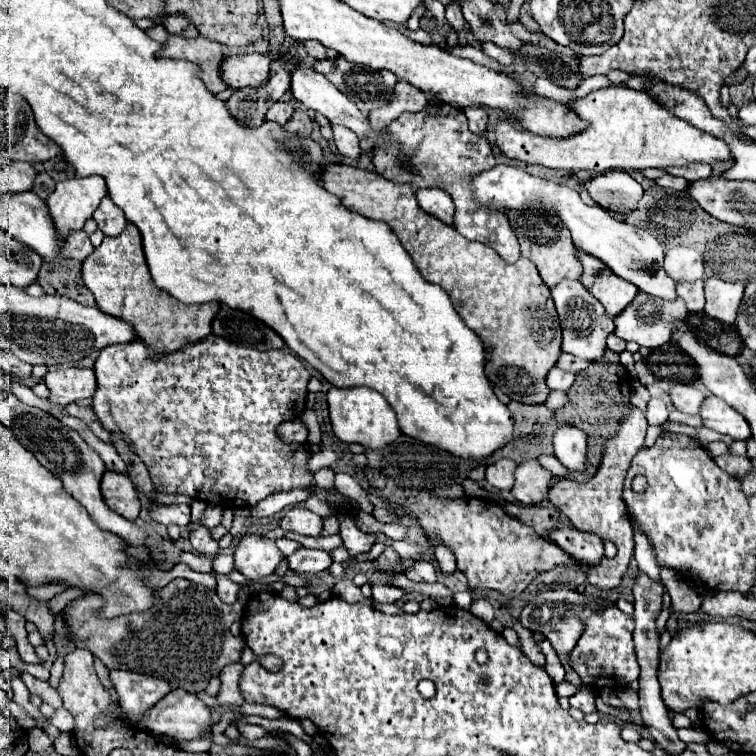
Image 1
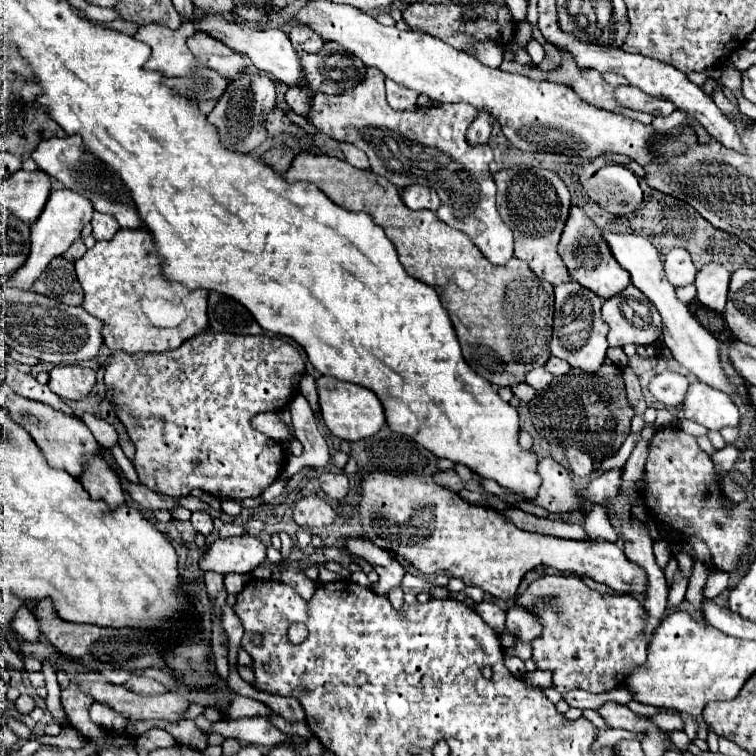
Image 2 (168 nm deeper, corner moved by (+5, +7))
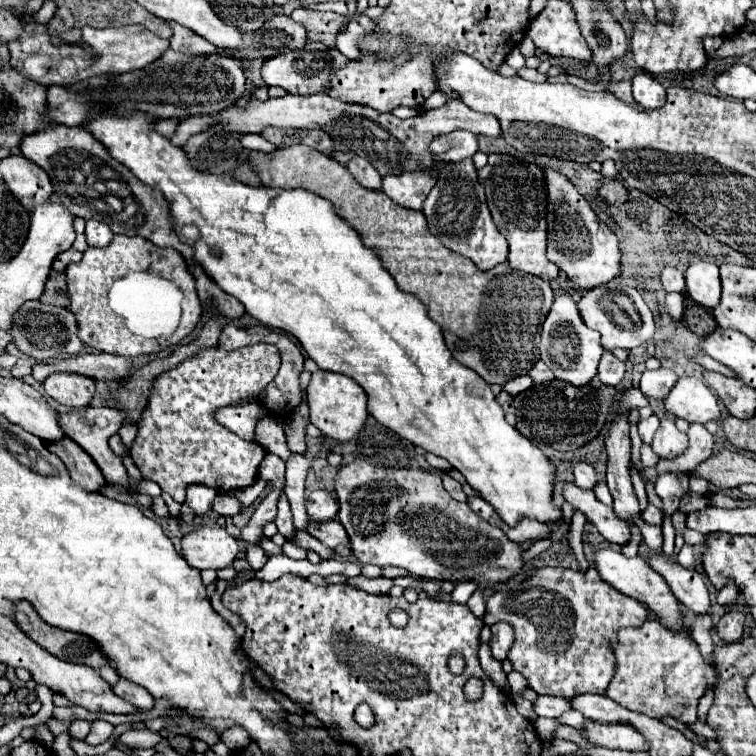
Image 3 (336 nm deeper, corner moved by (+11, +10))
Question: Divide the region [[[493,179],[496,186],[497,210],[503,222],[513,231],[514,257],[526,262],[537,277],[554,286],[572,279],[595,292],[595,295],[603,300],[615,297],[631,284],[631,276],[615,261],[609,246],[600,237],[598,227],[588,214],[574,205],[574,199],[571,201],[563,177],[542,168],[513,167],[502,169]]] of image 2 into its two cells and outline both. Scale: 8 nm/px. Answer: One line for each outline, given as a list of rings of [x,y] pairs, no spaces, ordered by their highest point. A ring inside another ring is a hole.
[[[523,167],[502,169],[499,174],[493,176],[493,179],[496,186],[497,210],[503,222],[513,231],[514,257],[526,262],[537,277],[551,285],[557,286],[570,281],[569,270],[558,251],[561,234],[563,234],[563,229],[567,224],[571,206],[574,204],[574,199],[571,201],[571,197],[569,197],[569,189],[563,183],[565,179],[546,169]]]
[[[574,204],[571,206],[567,224],[563,229],[563,234],[561,234],[558,251],[569,270],[570,278],[595,292],[595,295],[603,300],[615,297],[631,284],[631,276],[615,261],[609,246],[600,237],[598,227],[588,214]]]

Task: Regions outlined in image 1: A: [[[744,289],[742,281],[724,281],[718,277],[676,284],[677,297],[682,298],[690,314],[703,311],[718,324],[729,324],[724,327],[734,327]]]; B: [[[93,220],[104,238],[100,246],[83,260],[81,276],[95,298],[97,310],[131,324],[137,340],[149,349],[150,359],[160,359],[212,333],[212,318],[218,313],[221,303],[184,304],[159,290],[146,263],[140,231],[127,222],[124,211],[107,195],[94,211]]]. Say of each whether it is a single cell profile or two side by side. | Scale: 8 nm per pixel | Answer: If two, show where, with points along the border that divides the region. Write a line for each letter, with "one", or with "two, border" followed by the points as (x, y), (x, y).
A: two, border (704, 280), (704, 295), (703, 310)
B: two, border (129, 223), (119, 234), (115, 236), (106, 235), (104, 237)

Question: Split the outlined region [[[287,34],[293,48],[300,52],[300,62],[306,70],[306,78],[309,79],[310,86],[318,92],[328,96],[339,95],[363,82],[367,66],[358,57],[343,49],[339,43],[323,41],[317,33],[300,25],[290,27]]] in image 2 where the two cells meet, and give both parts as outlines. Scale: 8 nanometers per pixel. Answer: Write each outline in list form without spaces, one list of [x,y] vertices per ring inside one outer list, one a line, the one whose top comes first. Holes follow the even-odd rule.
[[[300,25],[290,27],[287,34],[298,52],[318,53],[326,42],[317,33],[311,32],[311,29]]]
[[[325,42],[318,53],[300,52],[300,62],[310,86],[328,96],[355,88],[367,71],[358,57],[335,42]]]

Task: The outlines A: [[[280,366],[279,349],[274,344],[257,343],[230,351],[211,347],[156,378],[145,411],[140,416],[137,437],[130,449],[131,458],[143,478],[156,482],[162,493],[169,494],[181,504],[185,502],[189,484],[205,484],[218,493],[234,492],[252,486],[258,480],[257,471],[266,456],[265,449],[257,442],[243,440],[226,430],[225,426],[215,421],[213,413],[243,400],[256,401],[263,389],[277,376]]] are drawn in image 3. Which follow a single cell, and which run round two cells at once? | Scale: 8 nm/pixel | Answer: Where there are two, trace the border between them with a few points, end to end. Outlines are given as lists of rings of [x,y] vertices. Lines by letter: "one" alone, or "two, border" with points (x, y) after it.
A: one

